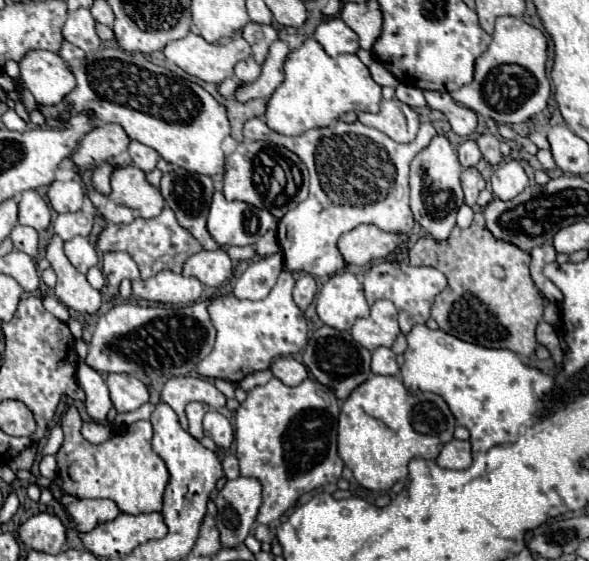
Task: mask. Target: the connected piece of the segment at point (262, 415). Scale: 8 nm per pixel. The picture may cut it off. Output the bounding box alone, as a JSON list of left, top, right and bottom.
[235,377,345,529]

